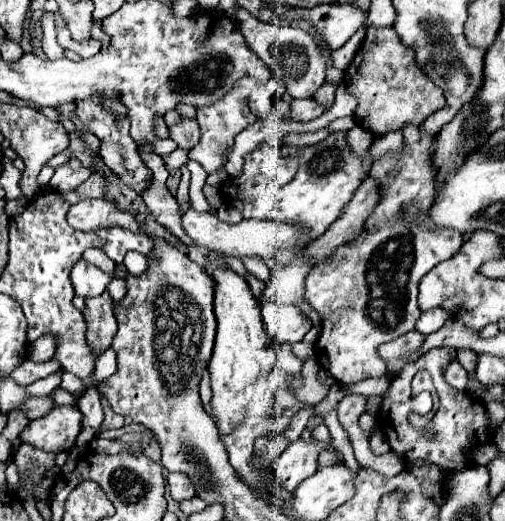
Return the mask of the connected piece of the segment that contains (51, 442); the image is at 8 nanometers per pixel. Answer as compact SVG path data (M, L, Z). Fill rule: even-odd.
M57 405L45 417L29 421L19 433L19 441L41 451L69 451L81 431L81 417L77 407Z

